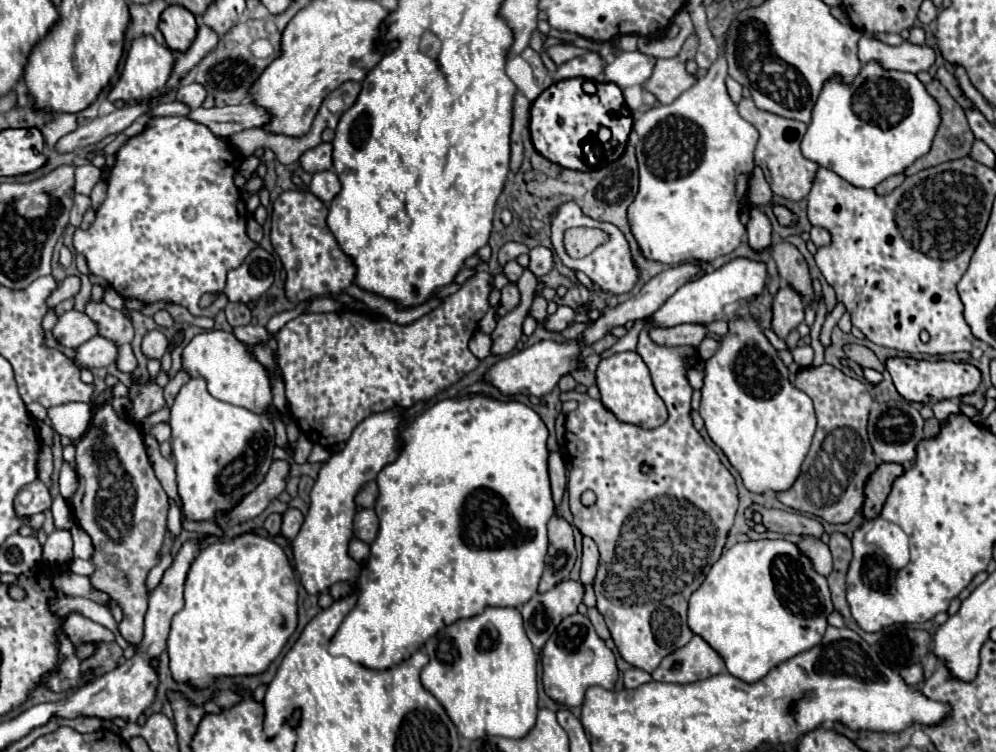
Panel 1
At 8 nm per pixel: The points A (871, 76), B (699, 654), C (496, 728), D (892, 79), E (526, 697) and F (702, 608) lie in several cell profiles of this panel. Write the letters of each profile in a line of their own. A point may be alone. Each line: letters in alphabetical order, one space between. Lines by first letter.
A D
B
C E
F

